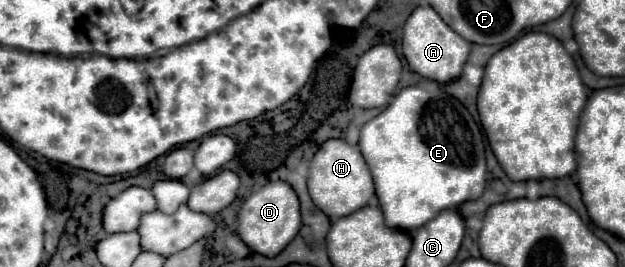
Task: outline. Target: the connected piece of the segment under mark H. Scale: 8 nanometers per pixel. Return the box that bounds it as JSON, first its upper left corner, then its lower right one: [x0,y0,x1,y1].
[308,140,374,218]

